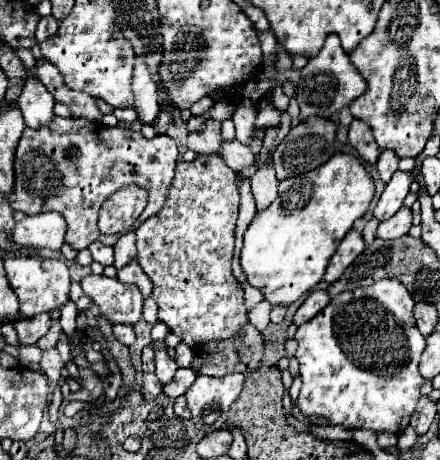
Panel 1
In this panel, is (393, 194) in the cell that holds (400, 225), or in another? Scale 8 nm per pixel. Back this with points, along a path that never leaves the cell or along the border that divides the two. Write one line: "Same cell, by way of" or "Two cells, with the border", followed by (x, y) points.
Two cells, with the border (379, 222), (387, 221), (388, 219), (390, 219), (390, 217), (393, 217), (403, 206)

